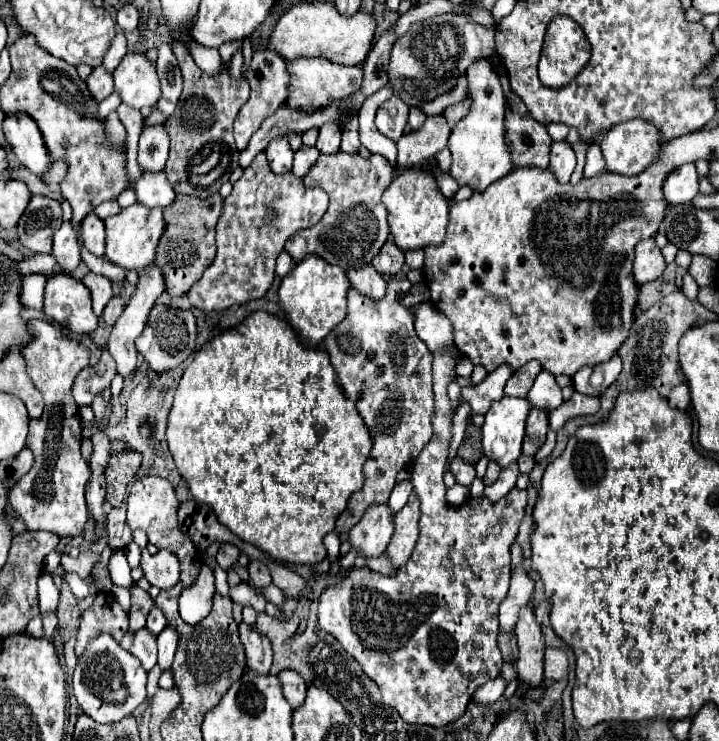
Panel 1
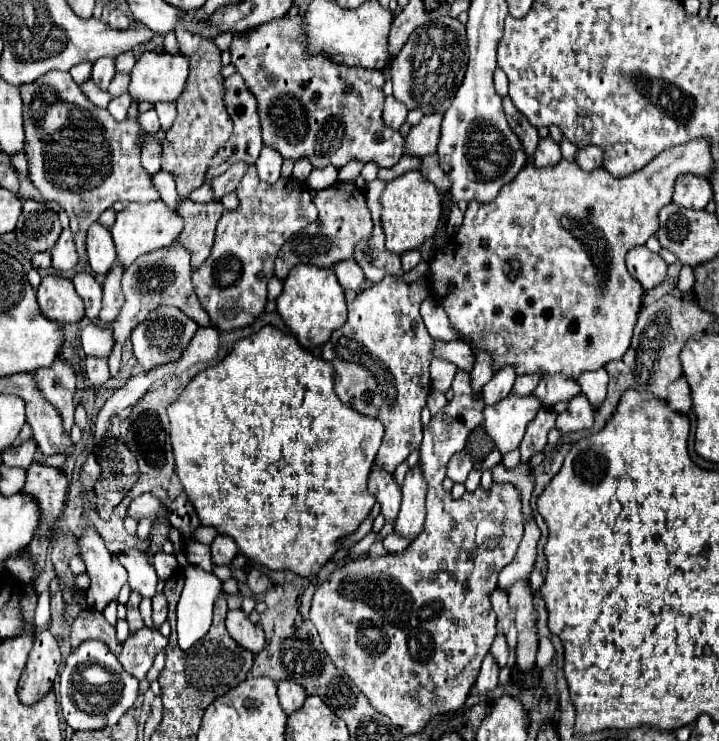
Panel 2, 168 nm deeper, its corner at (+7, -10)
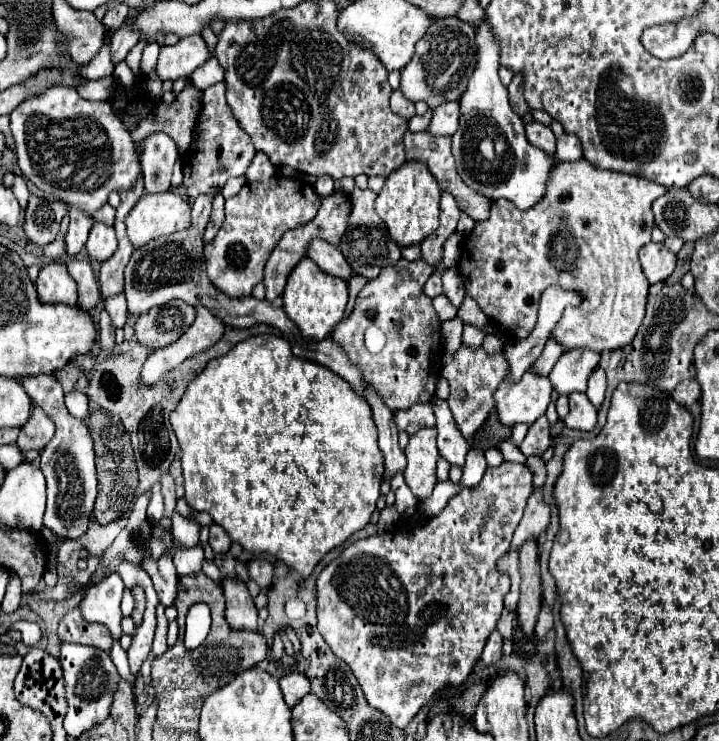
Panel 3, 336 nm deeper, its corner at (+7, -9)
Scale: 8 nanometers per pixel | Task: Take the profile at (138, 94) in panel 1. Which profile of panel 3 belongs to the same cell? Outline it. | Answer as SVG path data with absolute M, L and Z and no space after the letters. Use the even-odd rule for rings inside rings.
M183 37L173 47L161 47L155 73L161 81L177 81L191 73L211 57L203 37Z

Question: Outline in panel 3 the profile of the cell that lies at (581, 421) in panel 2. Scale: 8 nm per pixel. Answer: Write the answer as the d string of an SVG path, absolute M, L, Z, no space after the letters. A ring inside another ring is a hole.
M585 393L569 395L569 415L563 419L569 429L591 431L597 425L597 409L591 405Z

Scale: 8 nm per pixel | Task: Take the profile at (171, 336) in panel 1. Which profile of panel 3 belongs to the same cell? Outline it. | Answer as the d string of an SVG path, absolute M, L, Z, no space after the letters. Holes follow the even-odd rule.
M171 301L161 307L149 309L135 323L135 337L141 345L157 351L171 345L181 337L195 321L195 309L185 301Z

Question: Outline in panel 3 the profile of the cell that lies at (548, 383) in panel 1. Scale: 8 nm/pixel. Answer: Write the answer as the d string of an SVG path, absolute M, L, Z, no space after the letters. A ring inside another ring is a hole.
M585 349L563 353L549 373L549 381L553 389L559 395L571 395L575 391L585 391L589 371L593 371L599 365L599 359L601 357L597 353L589 353Z

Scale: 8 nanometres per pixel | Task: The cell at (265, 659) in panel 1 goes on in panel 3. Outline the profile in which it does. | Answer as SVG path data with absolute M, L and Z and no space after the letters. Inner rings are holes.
M229 579L221 581L227 597L227 623L233 629L247 629L247 631L257 631L257 607L253 603L253 597L249 595L245 583L233 583Z

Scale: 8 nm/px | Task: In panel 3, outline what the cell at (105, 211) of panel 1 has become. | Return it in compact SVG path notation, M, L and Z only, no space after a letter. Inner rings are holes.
M103 205L103 207L93 215L93 219L95 219L95 221L101 221L101 223L105 223L105 225L109 225L109 227L113 227L115 209L113 209L111 205Z

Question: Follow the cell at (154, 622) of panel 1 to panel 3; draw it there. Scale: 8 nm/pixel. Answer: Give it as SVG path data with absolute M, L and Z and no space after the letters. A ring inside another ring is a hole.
M169 557L149 559L149 561L143 559L143 567L151 575L159 603L163 603L165 607L173 605L173 597L177 595L177 581L179 581L177 573L173 573L173 561Z

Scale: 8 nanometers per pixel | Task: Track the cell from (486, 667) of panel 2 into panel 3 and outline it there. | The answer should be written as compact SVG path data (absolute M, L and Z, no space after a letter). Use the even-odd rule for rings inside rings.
M493 631L491 637L487 639L483 655L481 655L481 661L483 661L485 667L491 667L491 665L495 665L501 659L501 655L503 655L501 647L503 647L503 637L497 631Z

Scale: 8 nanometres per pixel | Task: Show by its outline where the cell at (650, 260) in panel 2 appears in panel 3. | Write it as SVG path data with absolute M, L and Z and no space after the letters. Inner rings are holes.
M653 241L641 247L639 259L641 259L641 265L643 265L645 277L649 279L651 285L659 283L659 281L665 281L677 265L675 253L665 249L663 243L653 243Z

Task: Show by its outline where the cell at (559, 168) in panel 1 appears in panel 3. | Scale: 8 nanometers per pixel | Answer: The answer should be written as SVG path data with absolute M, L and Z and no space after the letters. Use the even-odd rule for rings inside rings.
M533 121L533 123L525 125L525 133L527 133L527 139L531 145L543 149L549 155L555 155L555 135L547 125Z

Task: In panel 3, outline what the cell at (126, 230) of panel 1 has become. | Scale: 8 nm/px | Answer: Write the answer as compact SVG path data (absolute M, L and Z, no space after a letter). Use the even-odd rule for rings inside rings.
M165 191L165 193L157 193L157 195L151 195L151 193L145 193L137 205L133 207L133 211L129 211L127 219L125 219L125 227L127 227L127 237L131 241L131 245L137 249L137 247L143 247L147 245L151 239L159 239L163 235L171 235L171 233L177 233L177 231L183 231L191 225L191 203L177 197L175 191Z

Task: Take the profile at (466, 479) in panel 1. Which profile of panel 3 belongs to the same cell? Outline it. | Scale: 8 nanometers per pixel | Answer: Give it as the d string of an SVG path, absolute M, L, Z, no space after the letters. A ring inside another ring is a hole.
M435 399L435 417L437 417L437 447L439 455L447 459L455 467L465 465L465 457L469 453L469 443L457 433L457 425L449 413L449 405L443 399Z

